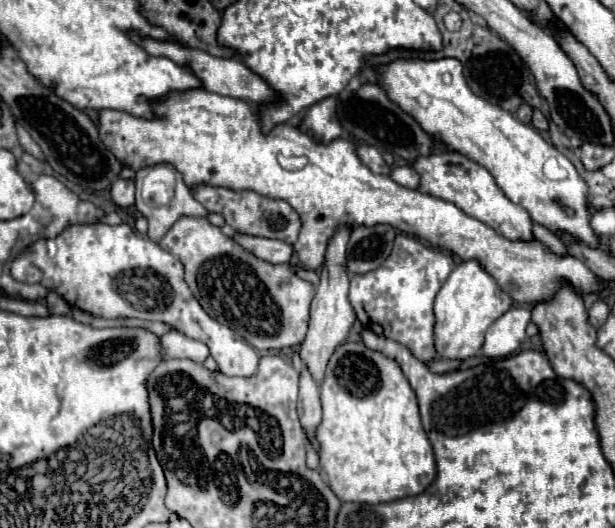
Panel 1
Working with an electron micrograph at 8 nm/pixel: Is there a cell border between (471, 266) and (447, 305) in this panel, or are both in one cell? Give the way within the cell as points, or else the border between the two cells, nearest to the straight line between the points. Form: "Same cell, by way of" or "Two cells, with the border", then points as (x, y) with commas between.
Same cell, by way of (454, 283), (448, 303)

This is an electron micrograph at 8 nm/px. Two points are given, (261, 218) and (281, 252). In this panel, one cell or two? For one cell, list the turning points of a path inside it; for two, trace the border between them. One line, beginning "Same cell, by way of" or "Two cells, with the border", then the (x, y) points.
Two cells, with the border (239, 233), (250, 234), (251, 236), (262, 236), (263, 238), (268, 239), (283, 240), (283, 242), (292, 245)

